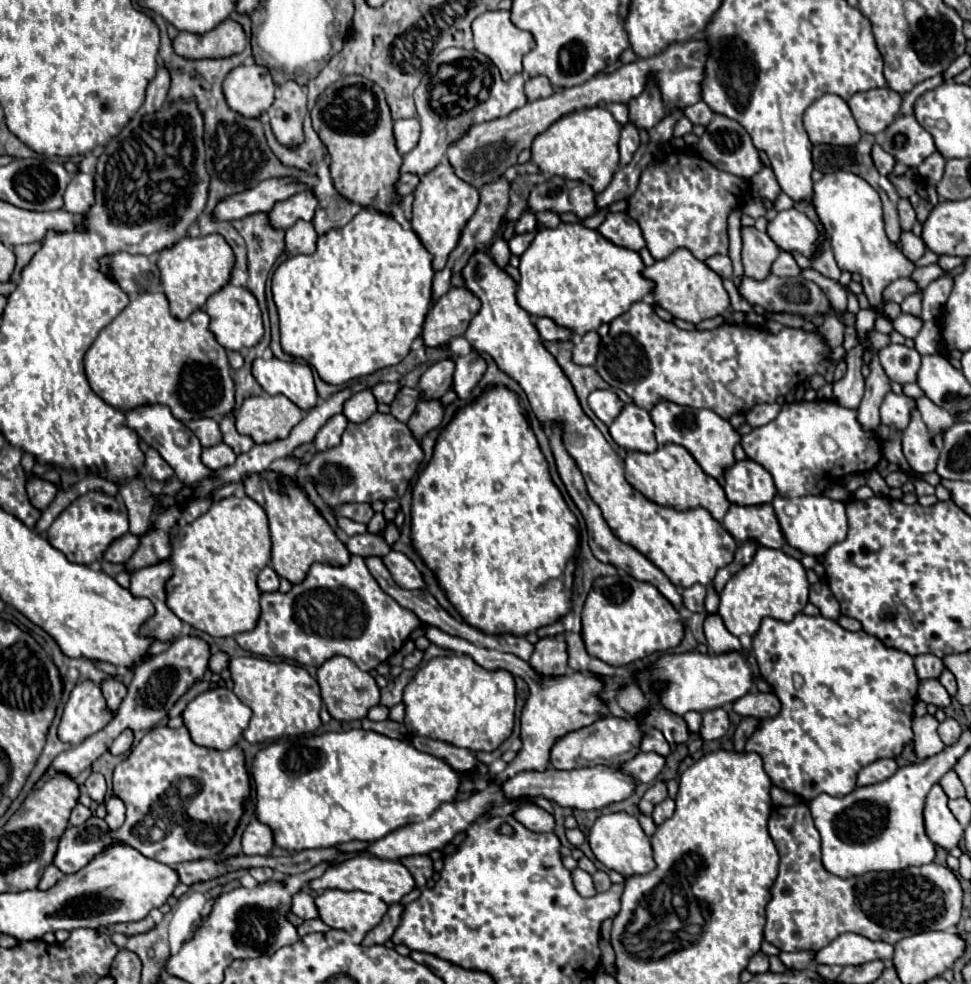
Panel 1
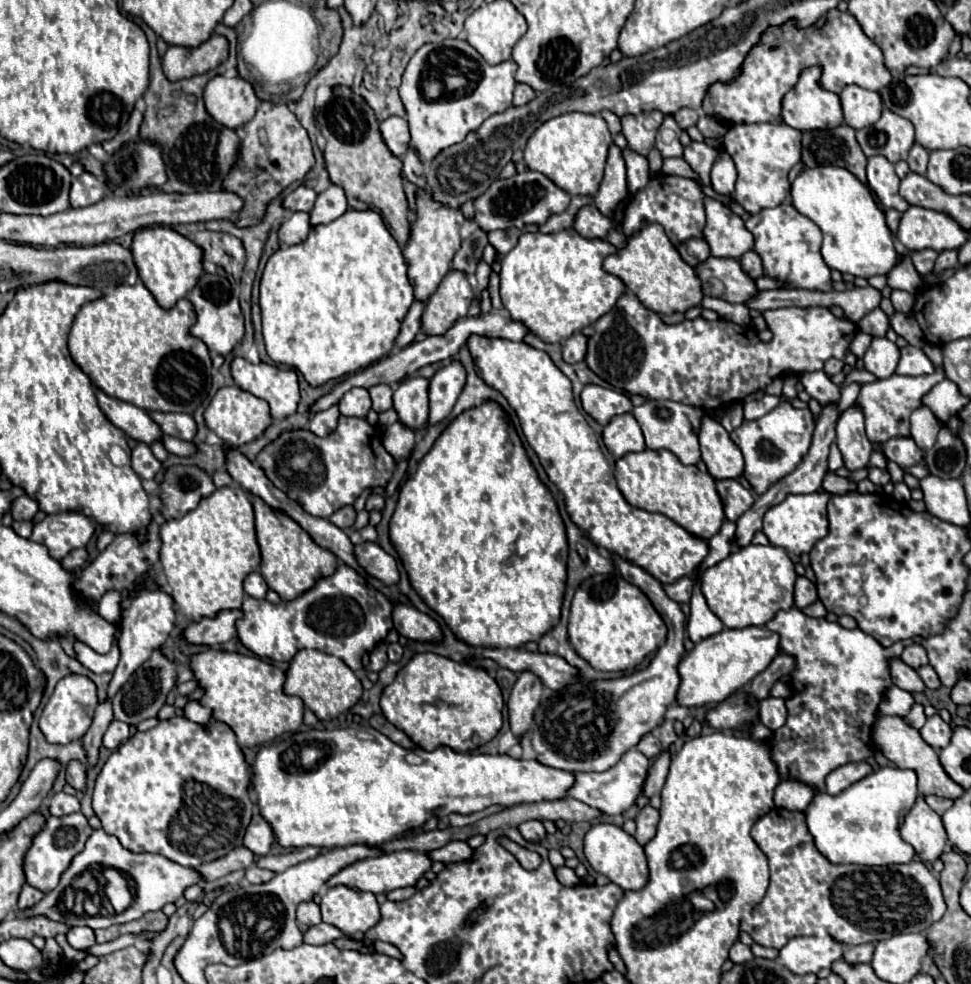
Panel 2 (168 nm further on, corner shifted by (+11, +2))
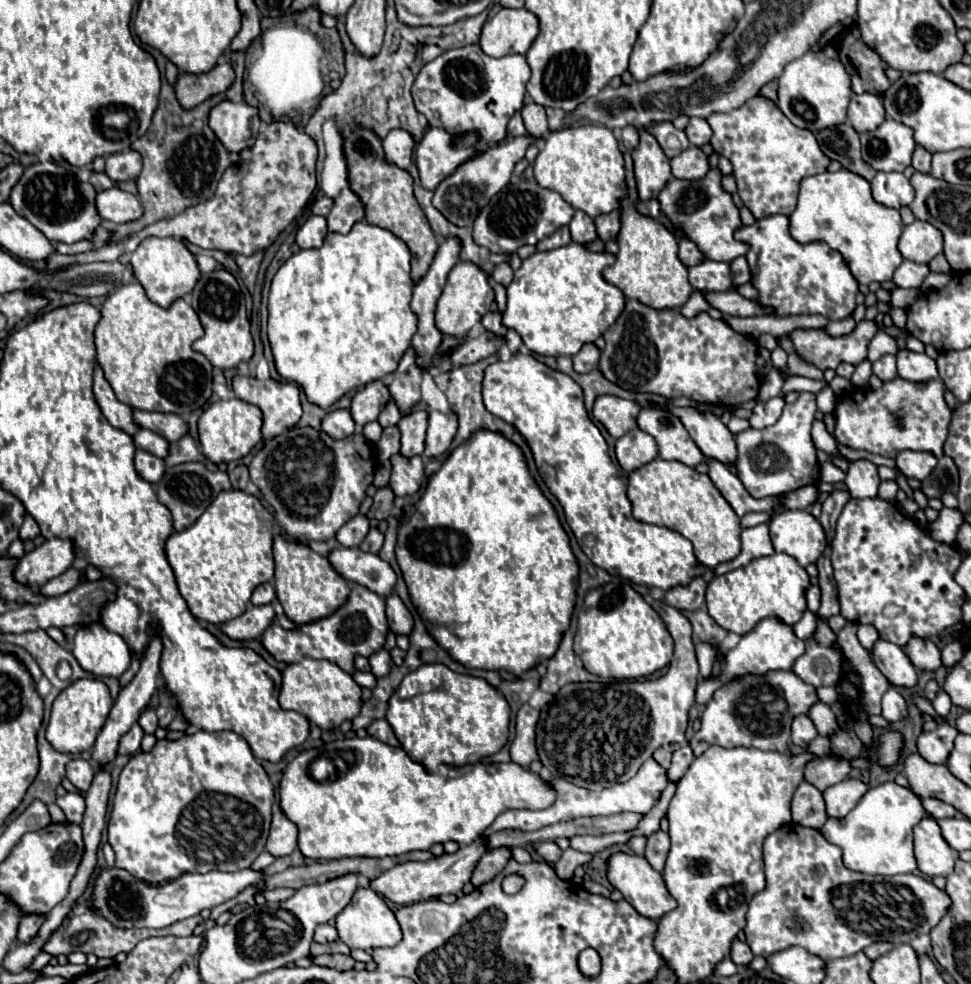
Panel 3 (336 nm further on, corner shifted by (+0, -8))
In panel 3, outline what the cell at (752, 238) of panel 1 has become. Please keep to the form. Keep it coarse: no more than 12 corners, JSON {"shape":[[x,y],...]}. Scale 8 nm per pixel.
{"shape":[[718,155],[698,181],[670,179],[660,211],[706,259],[730,263],[738,207]]}

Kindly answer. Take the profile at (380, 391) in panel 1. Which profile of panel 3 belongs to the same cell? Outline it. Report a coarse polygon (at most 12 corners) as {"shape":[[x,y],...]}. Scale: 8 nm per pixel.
{"shape":[[388,403],[380,413],[382,427],[398,425],[402,419],[396,403]]}

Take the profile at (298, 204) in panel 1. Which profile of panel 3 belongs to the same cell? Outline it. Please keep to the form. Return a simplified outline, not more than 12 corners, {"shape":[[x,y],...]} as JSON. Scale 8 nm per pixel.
{"shape":[[320,197],[312,205],[314,215],[328,215],[334,201]]}

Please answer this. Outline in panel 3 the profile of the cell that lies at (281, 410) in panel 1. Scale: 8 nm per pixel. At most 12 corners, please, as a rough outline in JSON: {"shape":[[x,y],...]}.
{"shape":[[216,401],[198,419],[202,455],[242,459],[262,441],[258,407]]}

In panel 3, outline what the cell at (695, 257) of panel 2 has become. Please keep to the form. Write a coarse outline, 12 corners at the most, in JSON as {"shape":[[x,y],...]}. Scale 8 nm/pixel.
{"shape":[[690,239],[678,241],[678,257],[686,267],[704,261]]}

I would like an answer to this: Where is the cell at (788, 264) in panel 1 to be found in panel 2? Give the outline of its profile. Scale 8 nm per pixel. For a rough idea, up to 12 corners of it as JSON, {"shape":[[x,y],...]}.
{"shape":[[755,251],[741,257],[753,279],[765,275],[763,261]]}

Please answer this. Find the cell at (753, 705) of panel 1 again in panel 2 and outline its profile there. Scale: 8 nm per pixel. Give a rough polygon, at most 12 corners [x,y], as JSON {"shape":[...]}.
{"shape":[[783,699],[759,701],[759,721],[771,731],[785,723]]}

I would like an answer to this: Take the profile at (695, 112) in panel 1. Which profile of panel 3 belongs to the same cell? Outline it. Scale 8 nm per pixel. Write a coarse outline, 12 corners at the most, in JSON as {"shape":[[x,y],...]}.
{"shape":[[692,117],[686,137],[692,145],[710,143],[712,129],[706,119]]}

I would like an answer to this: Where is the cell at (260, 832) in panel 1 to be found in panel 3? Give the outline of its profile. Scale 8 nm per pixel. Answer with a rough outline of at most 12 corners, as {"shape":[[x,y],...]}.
{"shape":[[274,803],[266,851],[276,857],[298,847],[298,827]]}

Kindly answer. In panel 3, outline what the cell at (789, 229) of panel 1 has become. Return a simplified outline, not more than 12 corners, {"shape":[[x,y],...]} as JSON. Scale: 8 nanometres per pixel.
{"shape":[[786,215],[734,237],[756,301],[774,317],[854,313],[858,281],[824,243],[796,243]]}

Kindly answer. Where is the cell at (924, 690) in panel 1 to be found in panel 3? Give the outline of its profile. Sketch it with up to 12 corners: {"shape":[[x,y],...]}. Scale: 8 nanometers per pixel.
{"shape":[[878,639],[874,665],[892,683],[914,687],[918,673],[902,647]]}

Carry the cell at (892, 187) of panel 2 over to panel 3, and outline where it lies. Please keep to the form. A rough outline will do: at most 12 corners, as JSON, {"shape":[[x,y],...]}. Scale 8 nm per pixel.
{"shape":[[876,173],[872,195],[900,209],[910,205],[914,189],[904,173]]}

